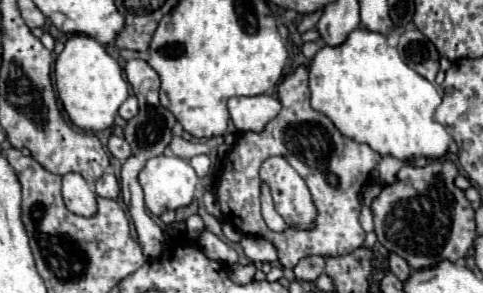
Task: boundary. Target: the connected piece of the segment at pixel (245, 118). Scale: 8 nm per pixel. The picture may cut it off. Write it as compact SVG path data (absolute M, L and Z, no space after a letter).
M256 95L256 97L230 97L228 113L238 131L262 131L282 105L272 95Z

